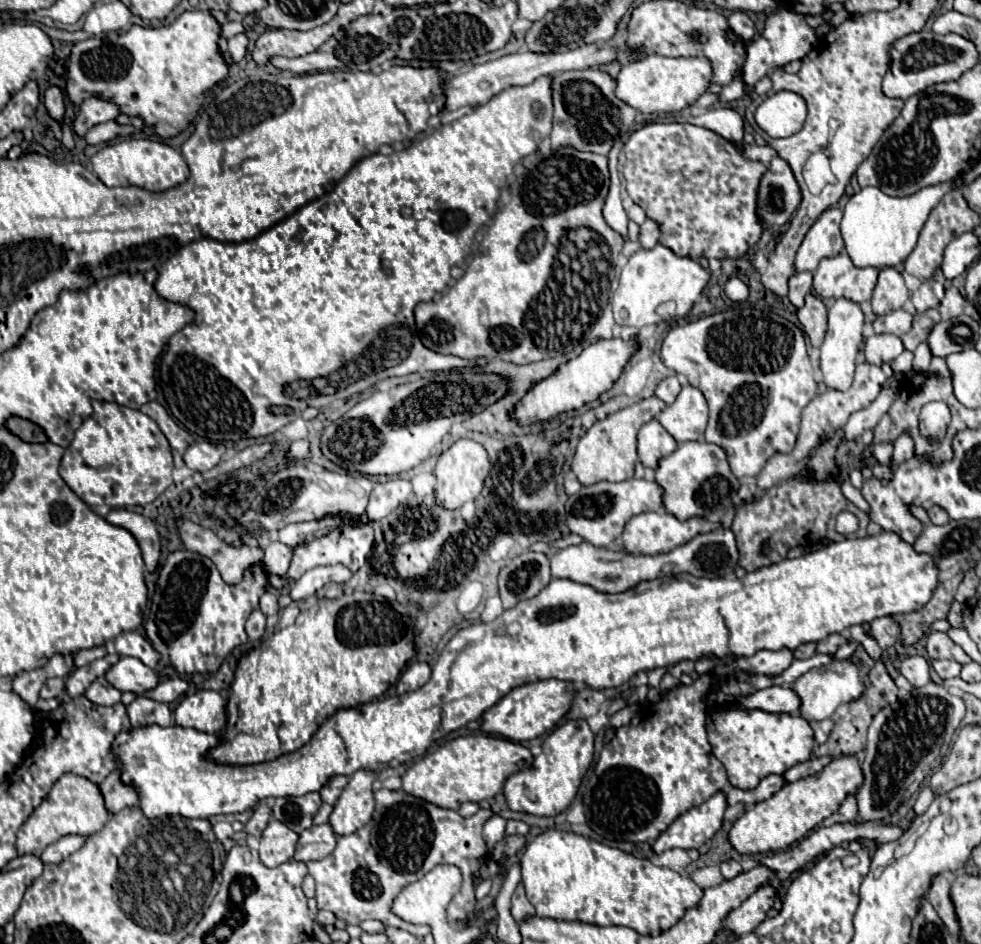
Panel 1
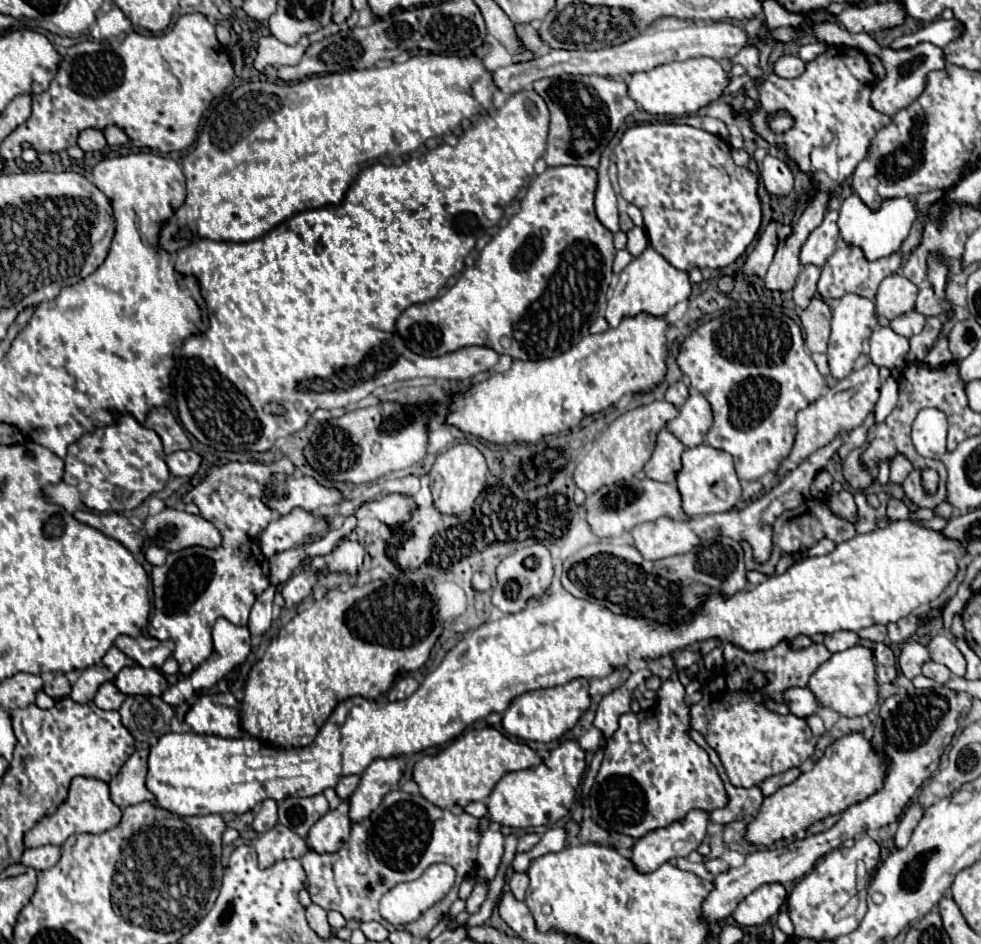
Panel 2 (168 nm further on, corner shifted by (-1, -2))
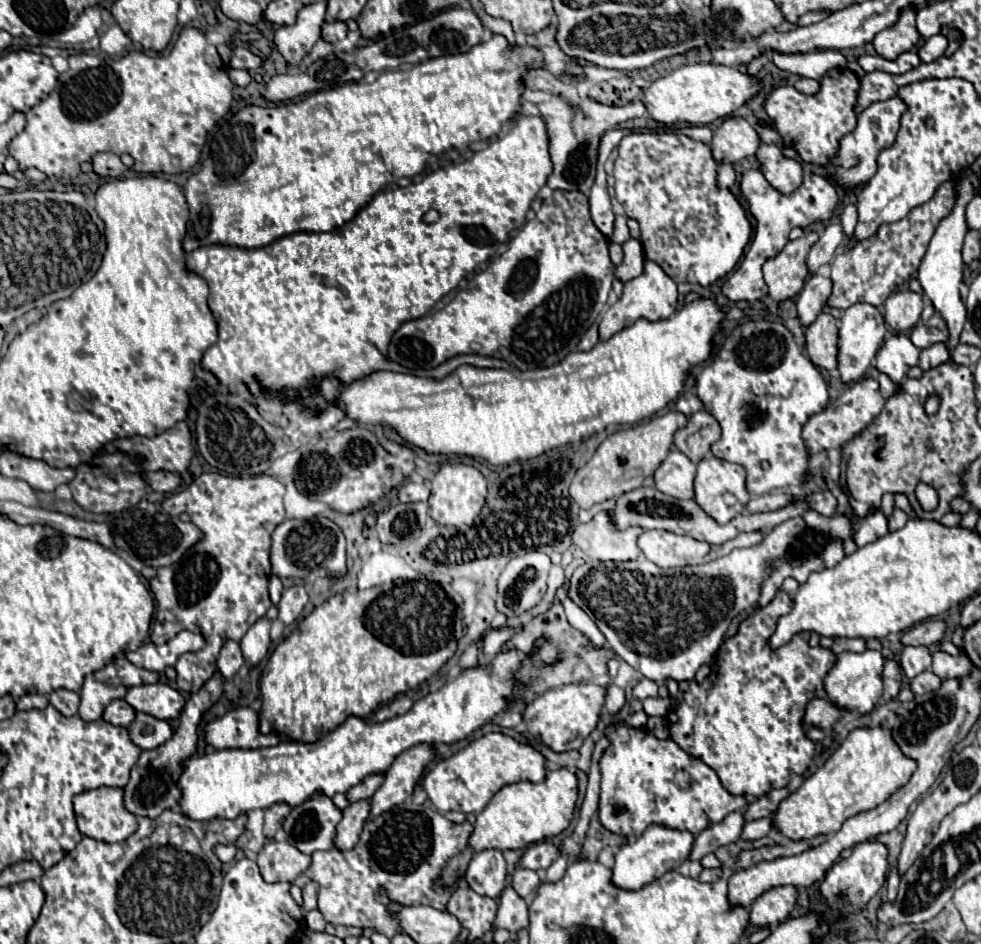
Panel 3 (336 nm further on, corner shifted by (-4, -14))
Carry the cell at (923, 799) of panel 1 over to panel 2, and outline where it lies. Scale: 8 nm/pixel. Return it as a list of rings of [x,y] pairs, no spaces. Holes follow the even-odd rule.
[[[913,803],[913,805],[905,811],[905,815],[903,815],[901,823],[899,823],[899,829],[897,829],[897,833],[895,833],[895,847],[905,847],[905,843],[909,843],[909,837],[911,837],[913,829],[917,827],[917,823],[921,821],[921,817],[923,817],[921,807],[919,807],[917,803]]]

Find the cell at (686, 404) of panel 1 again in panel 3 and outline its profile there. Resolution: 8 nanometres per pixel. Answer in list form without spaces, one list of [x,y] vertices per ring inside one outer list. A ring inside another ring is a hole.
[[[698,411],[688,417],[688,425],[674,433],[674,445],[692,463],[698,463],[714,441],[720,439],[720,425],[708,411]]]

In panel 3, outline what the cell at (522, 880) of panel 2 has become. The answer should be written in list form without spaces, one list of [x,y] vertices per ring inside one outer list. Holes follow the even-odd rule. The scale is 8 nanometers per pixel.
[[[516,869],[514,875],[512,875],[512,889],[514,889],[522,899],[526,899],[530,893],[534,893],[538,885],[540,885],[540,879],[538,879],[536,871]]]

